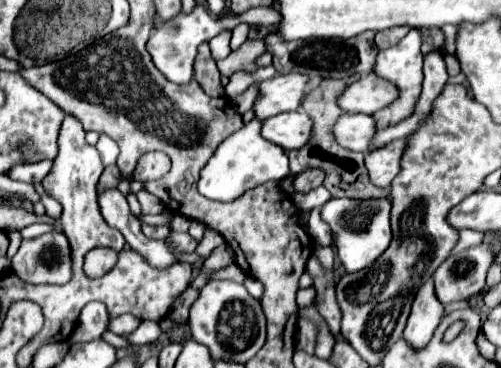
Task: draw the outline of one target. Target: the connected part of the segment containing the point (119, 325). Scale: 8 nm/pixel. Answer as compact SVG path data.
M124 314L124 316L118 316L118 318L112 318L110 320L110 330L118 336L130 336L136 328L138 328L140 320L132 314Z

